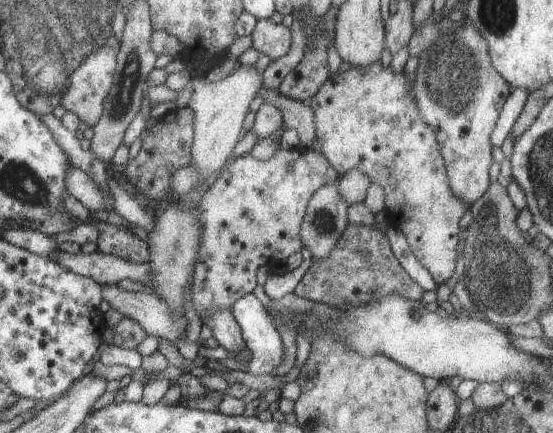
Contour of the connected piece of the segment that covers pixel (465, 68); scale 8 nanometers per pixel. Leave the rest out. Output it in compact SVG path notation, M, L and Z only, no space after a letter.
M468 17L462 20L462 27L449 30L445 35L441 35L437 42L422 51L419 59L420 63L412 87L412 94L418 103L418 111L424 122L435 131L439 150L445 159L450 189L453 189L458 199L472 206L484 195L490 185L488 167L492 163L492 135L497 127L496 121L499 121L498 115L502 113L502 105L506 99L509 99L511 86L504 81L501 74L497 73L493 59L489 56L486 39Z

